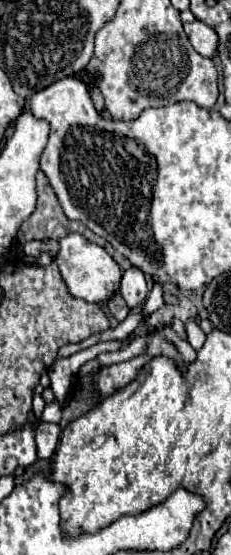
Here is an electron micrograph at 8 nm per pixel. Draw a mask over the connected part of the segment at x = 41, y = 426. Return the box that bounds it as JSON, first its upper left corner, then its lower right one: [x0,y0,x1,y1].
[35,422,61,460]

